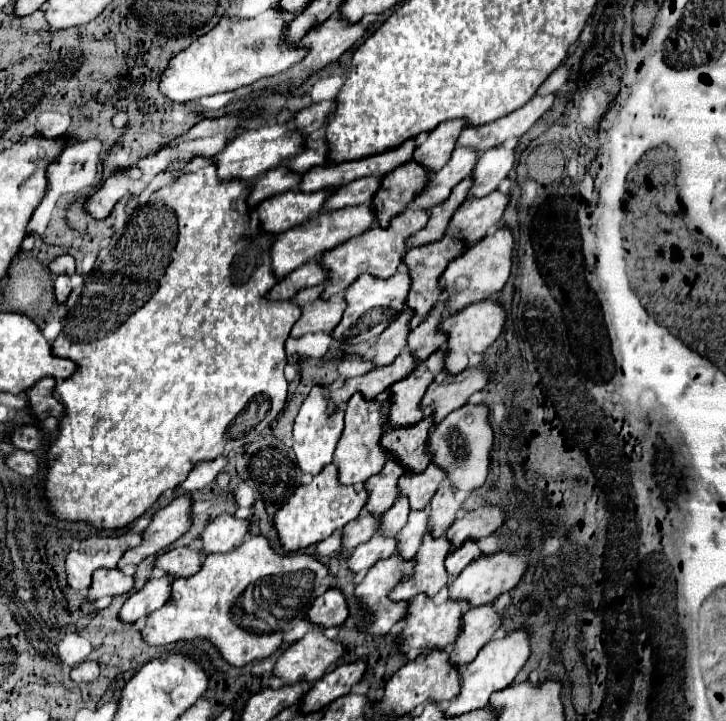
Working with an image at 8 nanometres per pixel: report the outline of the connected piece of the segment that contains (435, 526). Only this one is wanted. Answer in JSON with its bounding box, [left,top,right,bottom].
[429,479,461,537]

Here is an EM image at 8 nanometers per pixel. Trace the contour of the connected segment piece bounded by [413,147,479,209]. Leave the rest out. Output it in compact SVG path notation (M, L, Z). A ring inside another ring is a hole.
M457 147L449 159L449 163L431 175L431 181L423 193L413 201L415 207L419 209L431 209L433 205L445 201L451 193L451 189L461 183L465 177L471 175L471 169L477 165L479 153L473 147Z

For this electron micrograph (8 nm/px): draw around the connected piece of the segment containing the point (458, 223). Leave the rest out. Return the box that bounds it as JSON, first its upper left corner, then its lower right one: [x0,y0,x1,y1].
[451,189,509,245]

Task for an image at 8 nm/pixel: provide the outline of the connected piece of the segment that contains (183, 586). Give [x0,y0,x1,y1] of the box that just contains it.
[143,535,329,665]

